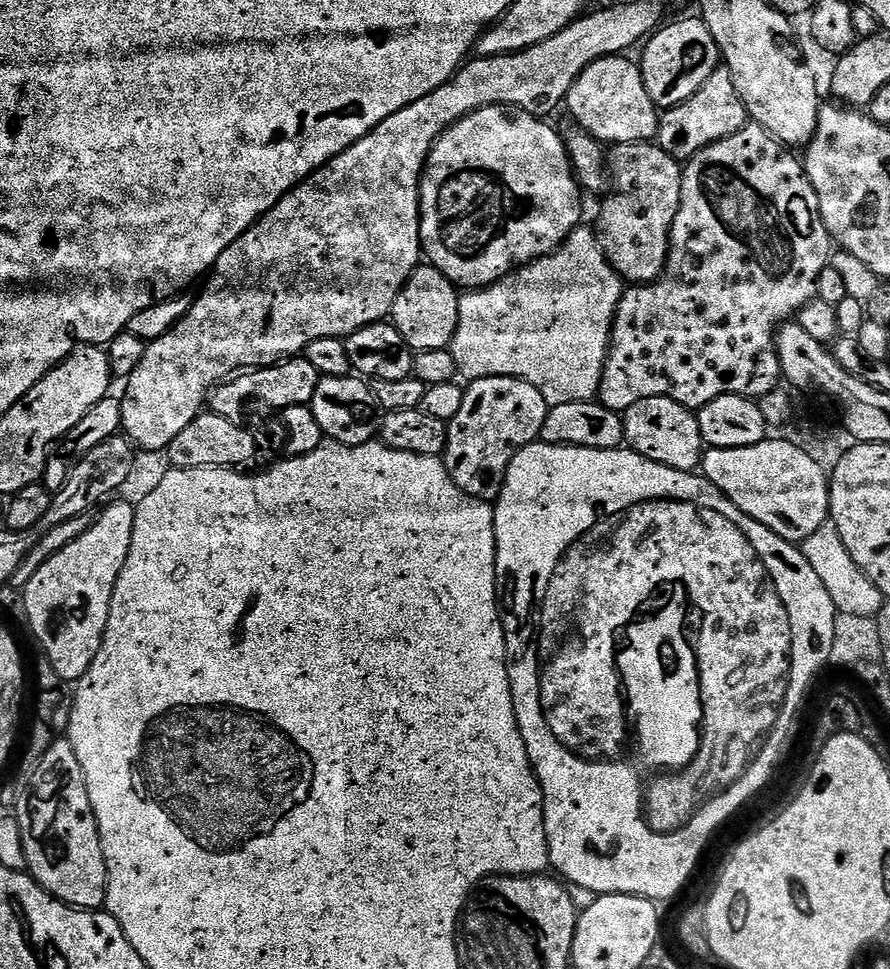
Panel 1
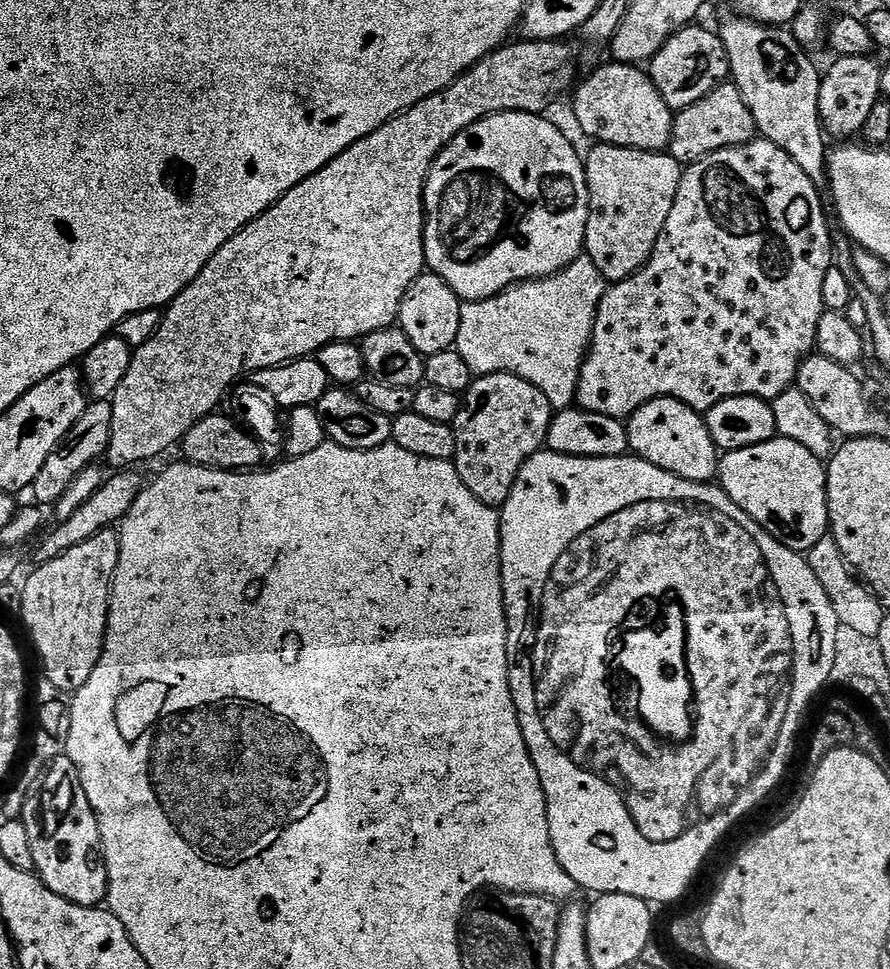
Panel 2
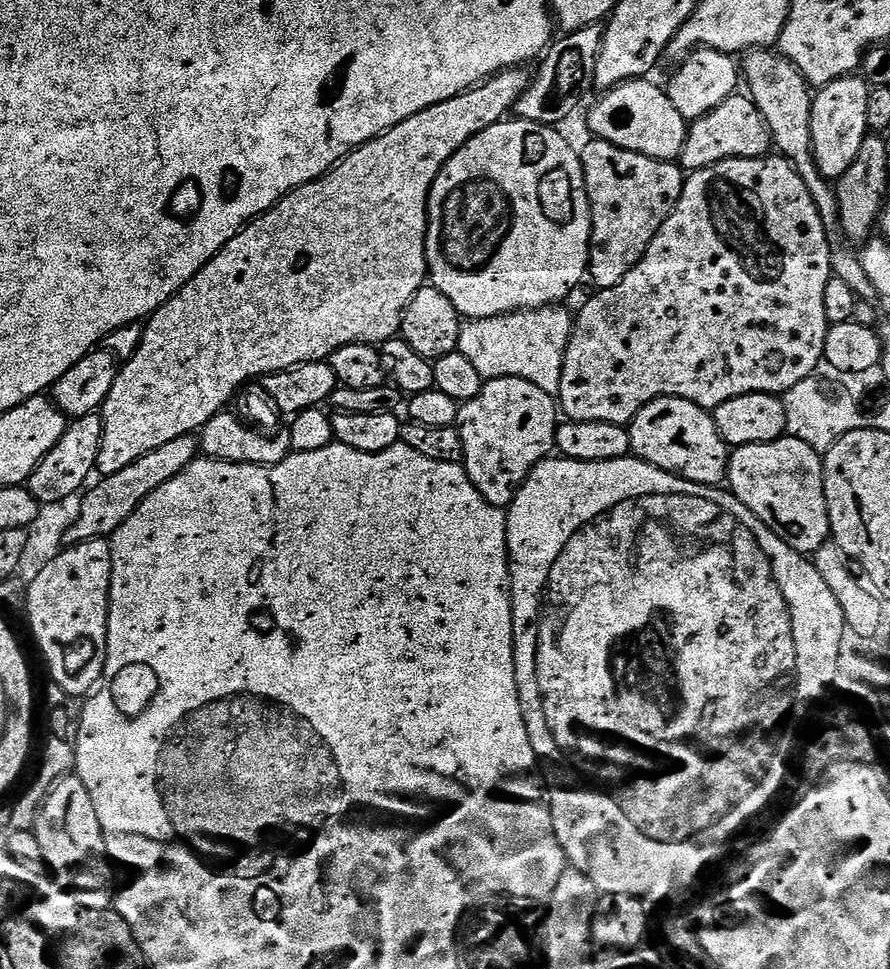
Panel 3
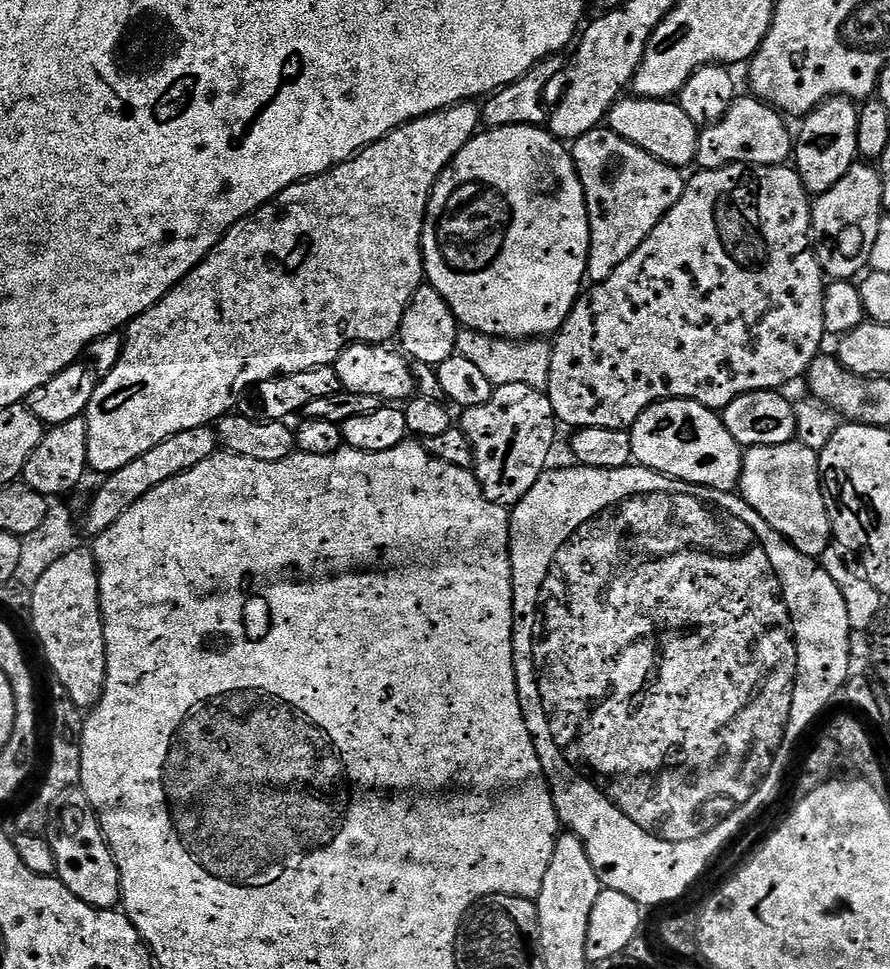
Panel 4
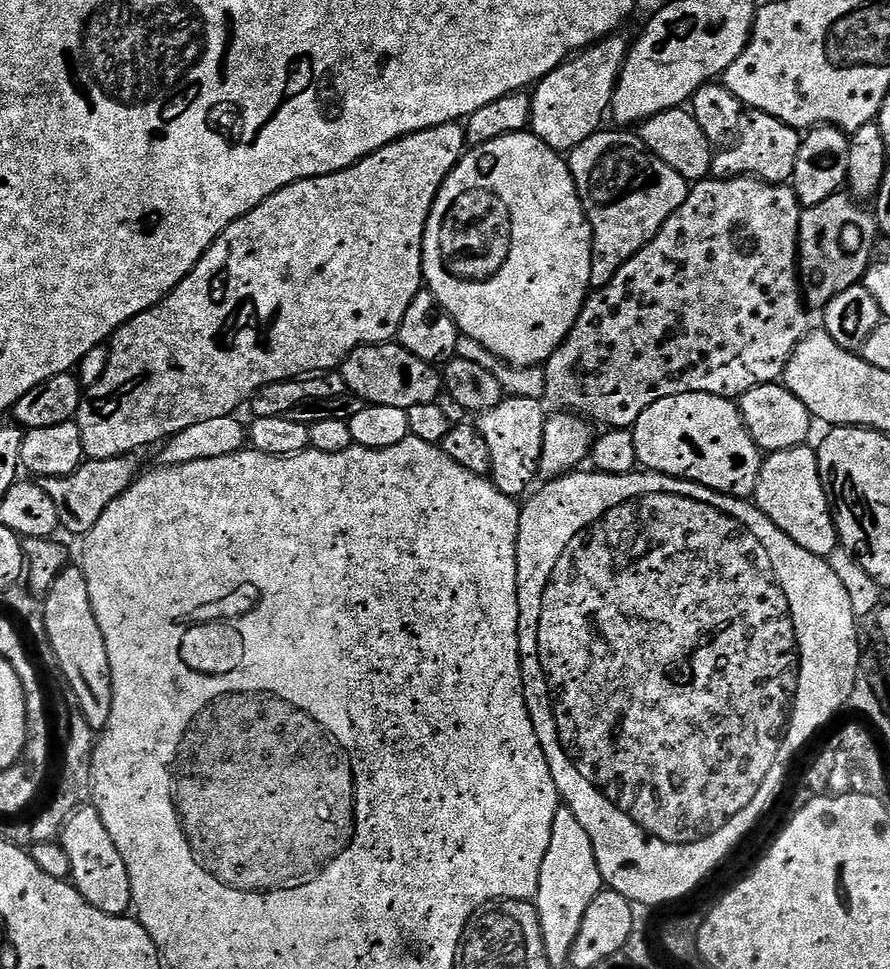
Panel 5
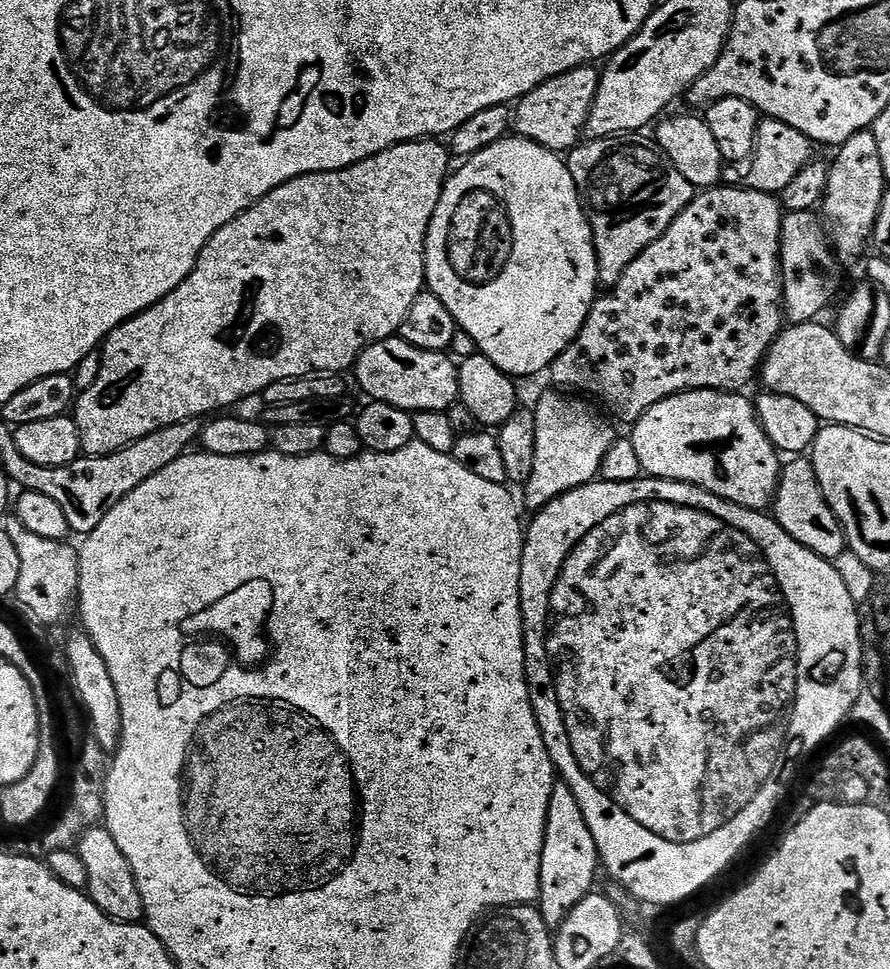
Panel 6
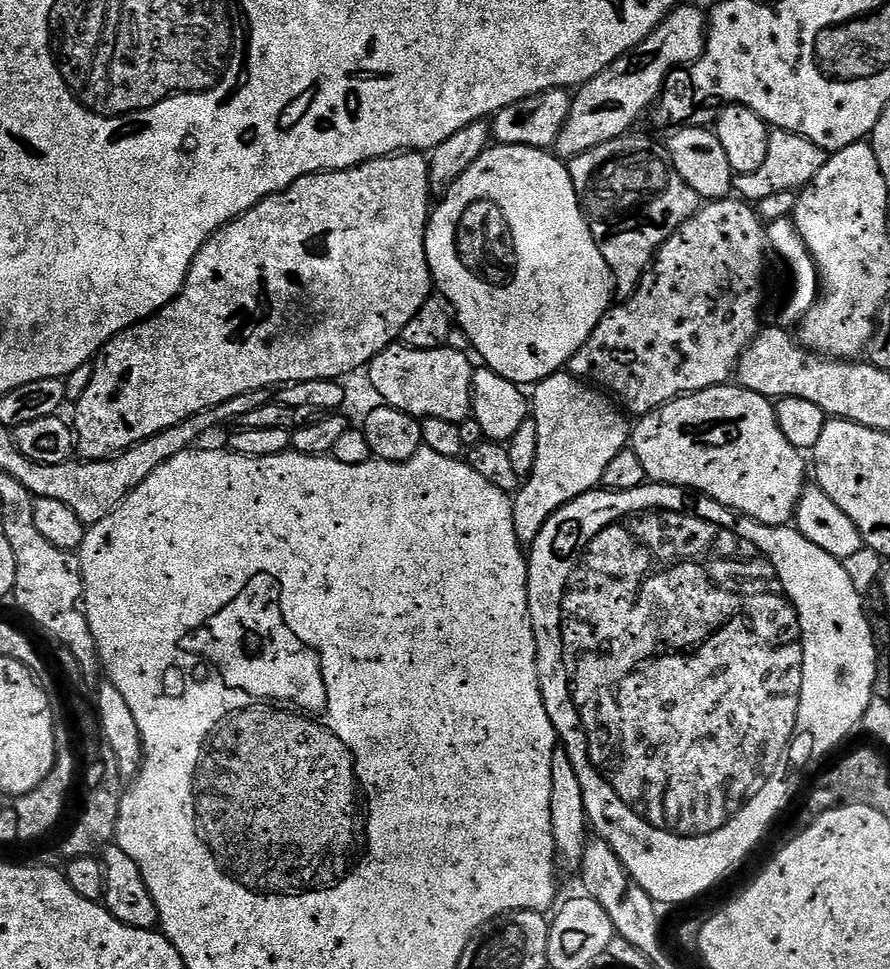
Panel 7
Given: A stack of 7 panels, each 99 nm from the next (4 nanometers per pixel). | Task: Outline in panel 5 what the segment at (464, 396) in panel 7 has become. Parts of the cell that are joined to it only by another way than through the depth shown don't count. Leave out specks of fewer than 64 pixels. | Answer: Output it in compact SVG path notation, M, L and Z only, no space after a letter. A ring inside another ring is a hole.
M396 342L358 347L347 356L338 371L346 378L351 395L360 396L367 403L398 409L435 403L443 389L441 373Z

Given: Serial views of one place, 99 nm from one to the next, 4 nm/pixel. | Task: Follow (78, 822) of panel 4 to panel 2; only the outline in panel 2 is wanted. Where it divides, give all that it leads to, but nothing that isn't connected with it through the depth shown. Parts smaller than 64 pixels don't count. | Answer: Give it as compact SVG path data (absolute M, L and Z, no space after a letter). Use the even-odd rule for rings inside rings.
M67 754L48 767L44 778L24 807L22 817L34 853L35 875L54 894L87 908L103 905L108 899L108 871L100 845L98 818L82 790L78 770Z

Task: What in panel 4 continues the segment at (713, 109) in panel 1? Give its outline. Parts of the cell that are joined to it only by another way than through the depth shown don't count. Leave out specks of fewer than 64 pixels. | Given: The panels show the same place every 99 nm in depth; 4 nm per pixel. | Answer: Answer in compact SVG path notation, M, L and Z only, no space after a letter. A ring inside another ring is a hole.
M737 95L724 117L717 124L709 124L701 131L696 164L703 171L718 170L728 164L774 166L788 164L793 159L794 132L788 129L789 121L771 104L765 104L755 95L747 95Z

